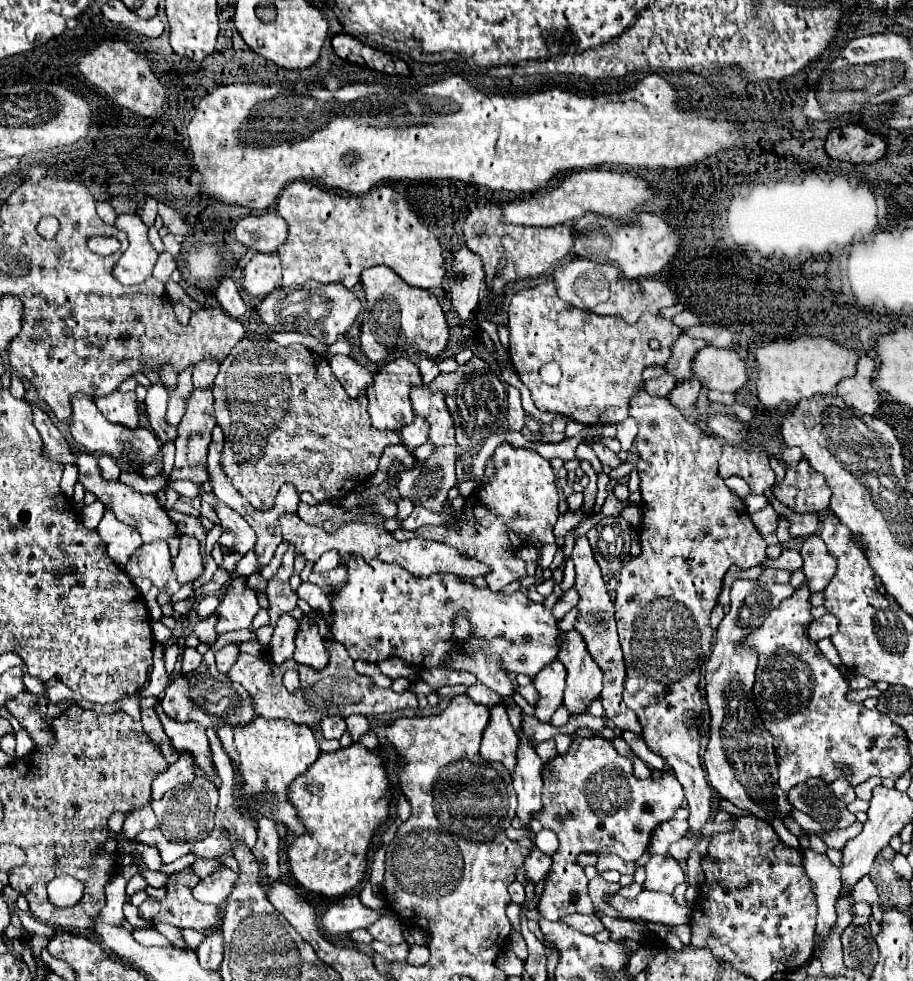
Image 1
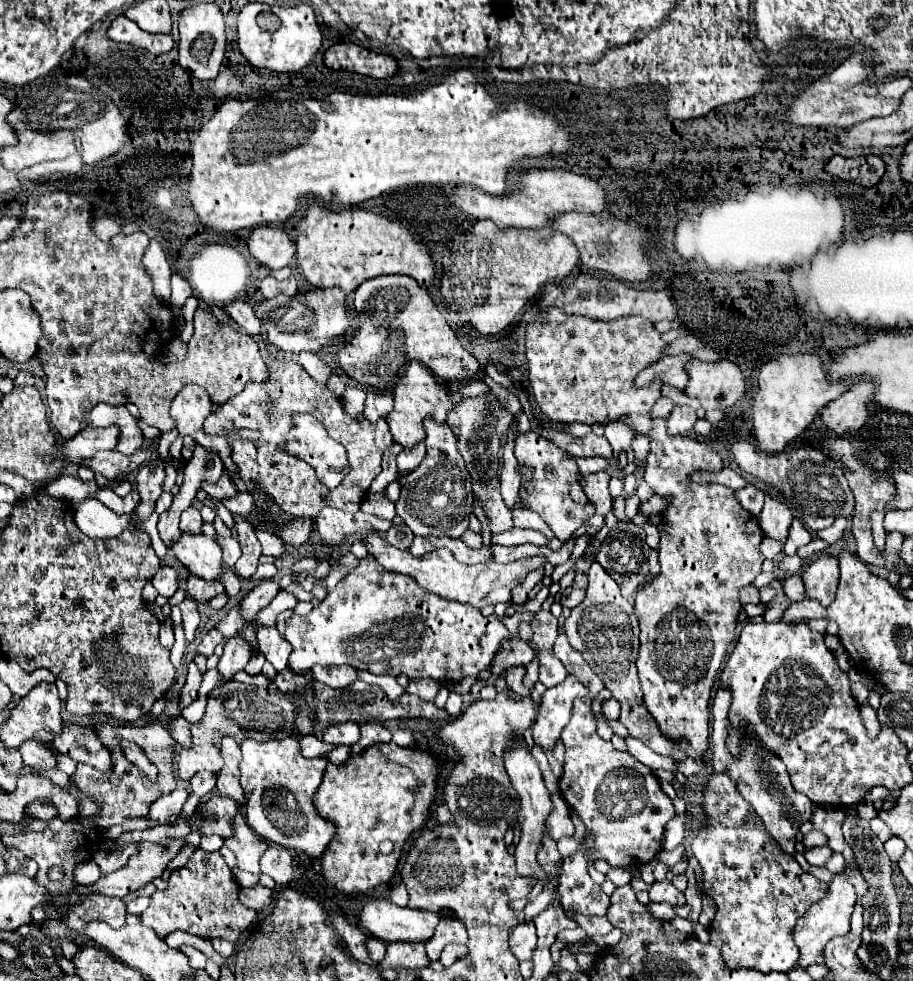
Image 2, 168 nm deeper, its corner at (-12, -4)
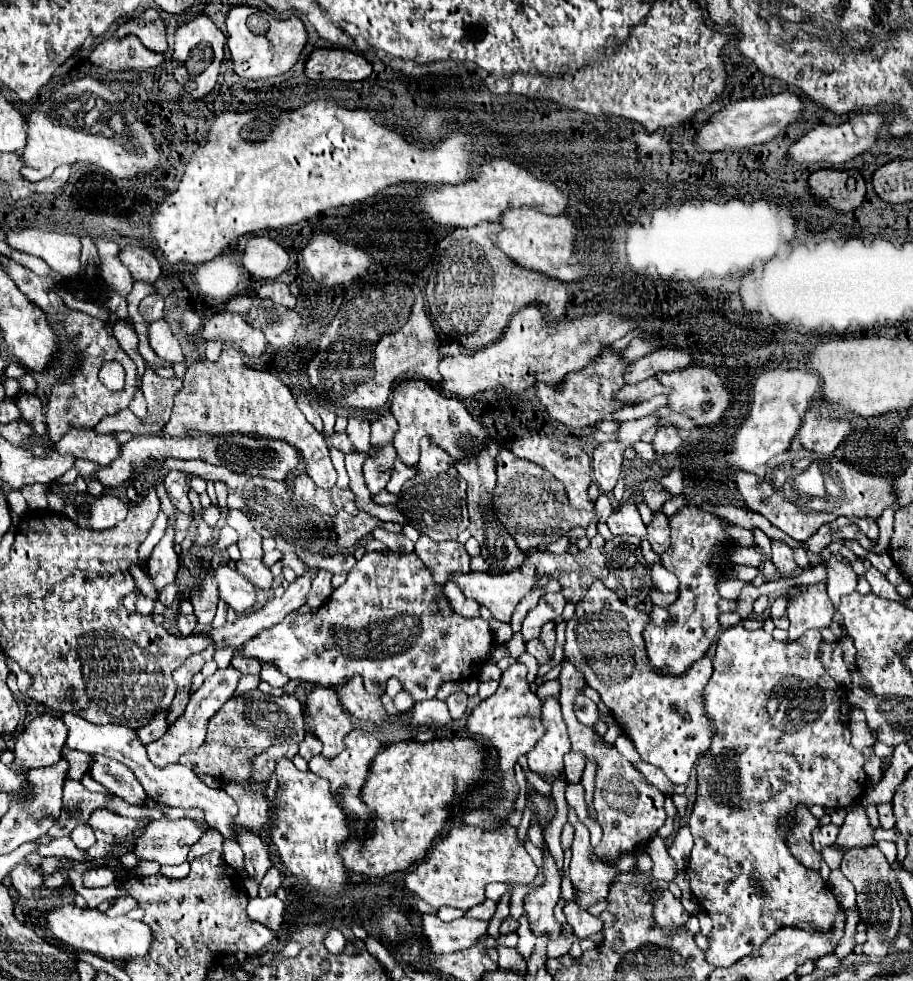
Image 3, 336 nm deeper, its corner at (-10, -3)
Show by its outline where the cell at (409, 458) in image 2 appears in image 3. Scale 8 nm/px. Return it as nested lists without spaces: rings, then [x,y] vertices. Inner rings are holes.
[[[395,460],[395,466],[393,466],[393,472],[391,472],[391,480],[387,484],[387,492],[391,494],[399,494],[401,492],[401,486],[415,476],[415,468],[409,468],[405,466],[401,460]]]

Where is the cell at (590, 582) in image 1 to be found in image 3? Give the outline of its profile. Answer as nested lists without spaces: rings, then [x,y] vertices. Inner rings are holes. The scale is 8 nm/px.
[[[595,580],[587,590],[573,620],[567,622],[565,658],[587,678],[587,684],[599,692],[617,726],[635,744],[641,760],[661,768],[673,786],[685,784],[695,760],[711,744],[711,720],[703,712],[701,692],[711,678],[713,656],[705,656],[707,664],[695,664],[687,674],[675,678],[657,674],[647,662],[643,630],[649,614],[629,608],[613,590]]]

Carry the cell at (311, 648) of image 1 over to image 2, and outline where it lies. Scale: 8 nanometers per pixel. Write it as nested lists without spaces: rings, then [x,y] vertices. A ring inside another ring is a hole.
[[[337,665],[337,667],[313,667],[313,679],[335,687],[335,689],[343,689],[349,683],[353,683],[357,679],[355,669],[349,665]]]

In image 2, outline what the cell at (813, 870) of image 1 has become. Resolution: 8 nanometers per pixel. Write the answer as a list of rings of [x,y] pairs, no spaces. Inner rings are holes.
[[[823,845],[823,847],[809,847],[809,849],[805,849],[805,851],[803,851],[803,855],[805,855],[805,859],[807,859],[807,863],[809,863],[809,865],[825,867],[825,865],[827,865],[827,861],[831,859],[833,851],[831,851],[827,845]]]

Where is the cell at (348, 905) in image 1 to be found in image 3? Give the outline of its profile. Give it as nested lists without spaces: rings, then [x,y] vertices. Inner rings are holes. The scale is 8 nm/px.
[[[423,914],[425,940],[433,954],[467,950],[475,944],[477,938],[487,934],[487,928],[489,928],[489,922],[483,922],[483,920],[459,918],[459,920],[443,922],[437,916]]]

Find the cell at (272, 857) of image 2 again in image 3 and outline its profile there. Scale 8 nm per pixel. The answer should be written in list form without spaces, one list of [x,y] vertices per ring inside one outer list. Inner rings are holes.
[[[271,868],[267,872],[267,876],[259,884],[259,896],[271,896],[271,894],[275,894],[275,890],[281,886],[281,880],[283,880],[281,872],[277,868]]]

